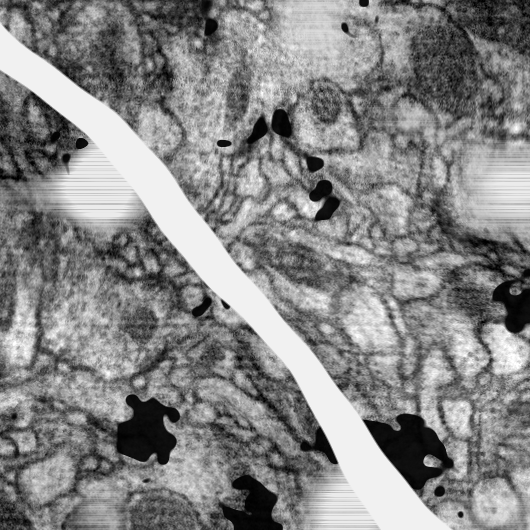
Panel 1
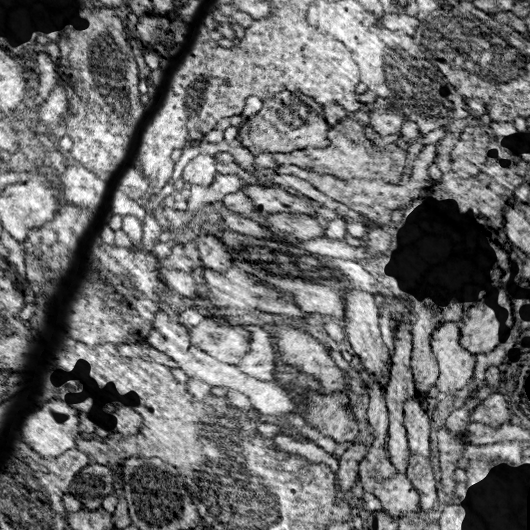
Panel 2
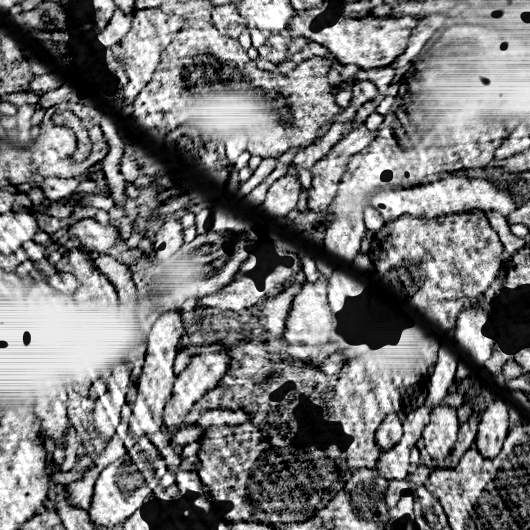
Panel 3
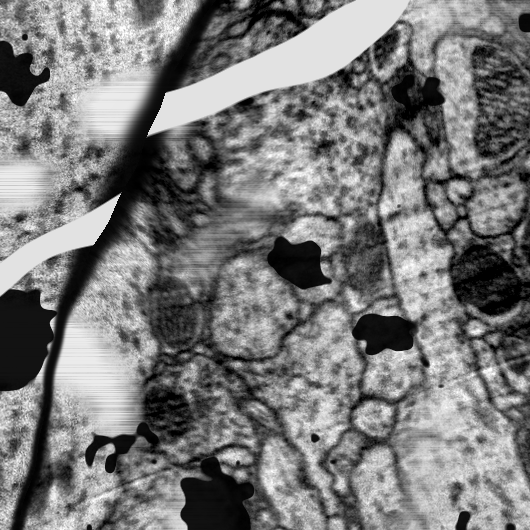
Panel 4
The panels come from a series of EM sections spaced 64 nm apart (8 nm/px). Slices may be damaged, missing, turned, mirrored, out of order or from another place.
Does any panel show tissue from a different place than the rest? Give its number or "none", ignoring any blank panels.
4

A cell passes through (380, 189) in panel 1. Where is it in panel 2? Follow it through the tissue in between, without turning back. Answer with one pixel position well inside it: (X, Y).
(369, 198)

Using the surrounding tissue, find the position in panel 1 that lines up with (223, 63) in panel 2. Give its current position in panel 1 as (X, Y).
(261, 48)

